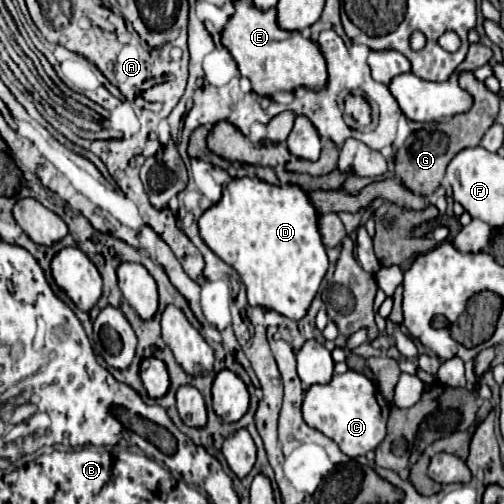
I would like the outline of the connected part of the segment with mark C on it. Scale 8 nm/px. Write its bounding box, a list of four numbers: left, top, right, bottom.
[302,370,390,456]

